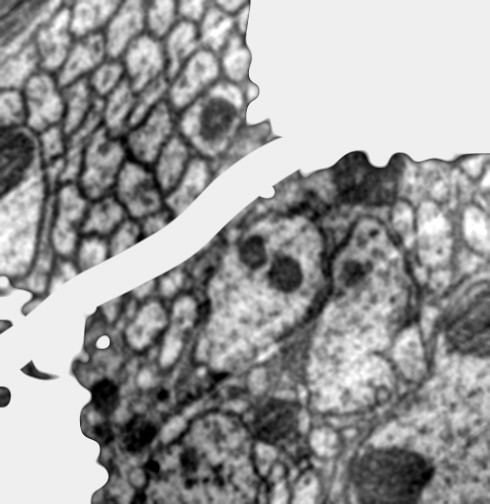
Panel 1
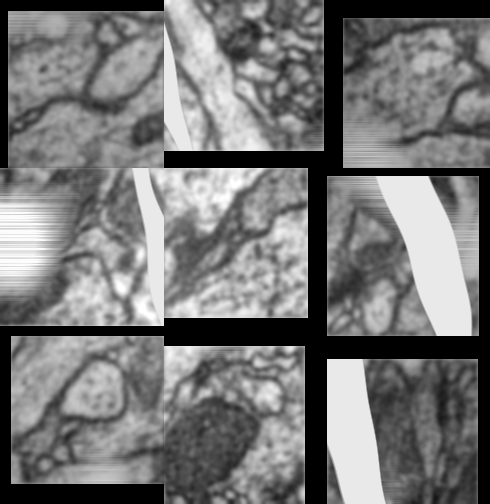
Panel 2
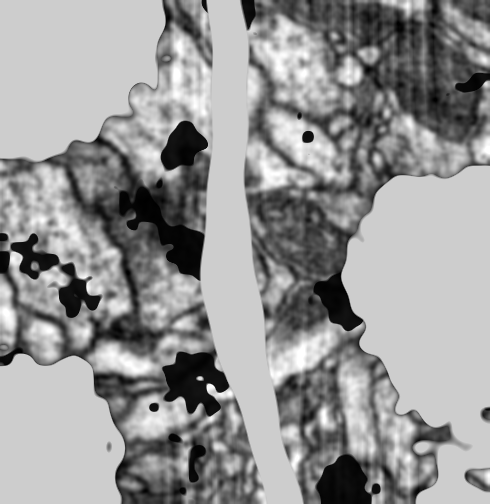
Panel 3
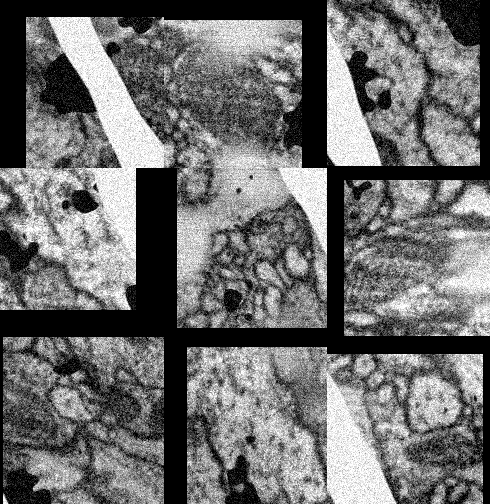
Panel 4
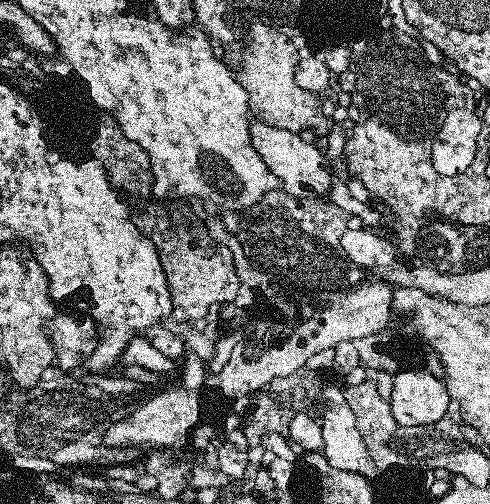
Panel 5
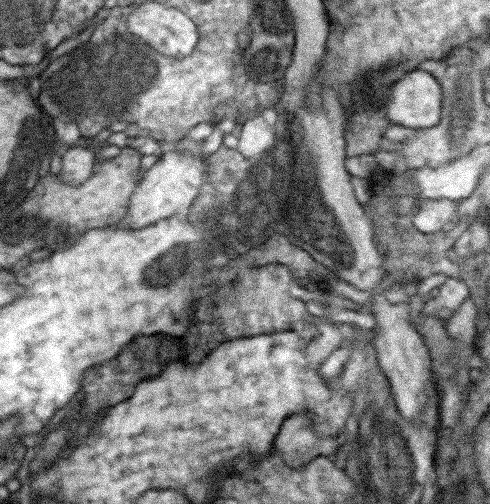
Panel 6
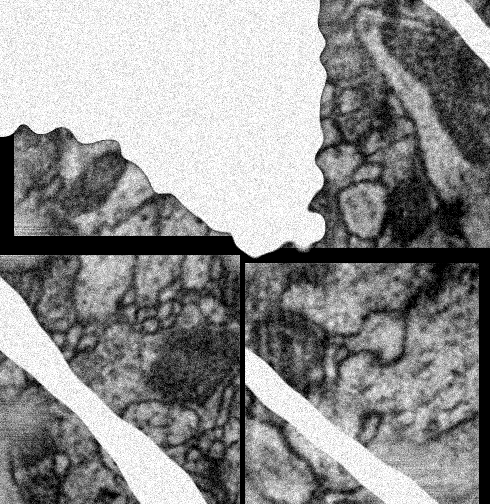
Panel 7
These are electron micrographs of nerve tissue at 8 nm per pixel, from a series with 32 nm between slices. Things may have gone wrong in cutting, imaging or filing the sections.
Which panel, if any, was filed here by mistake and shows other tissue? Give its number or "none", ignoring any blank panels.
1

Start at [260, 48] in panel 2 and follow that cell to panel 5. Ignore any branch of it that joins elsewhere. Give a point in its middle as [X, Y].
[273, 442]

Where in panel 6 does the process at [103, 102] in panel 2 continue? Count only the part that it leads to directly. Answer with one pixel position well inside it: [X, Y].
[170, 187]

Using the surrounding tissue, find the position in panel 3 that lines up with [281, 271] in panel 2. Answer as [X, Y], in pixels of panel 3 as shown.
[7, 178]

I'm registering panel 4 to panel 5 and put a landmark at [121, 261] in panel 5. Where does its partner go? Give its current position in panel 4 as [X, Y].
[283, 450]

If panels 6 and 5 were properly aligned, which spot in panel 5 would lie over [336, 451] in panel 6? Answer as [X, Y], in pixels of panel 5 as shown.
[60, 368]

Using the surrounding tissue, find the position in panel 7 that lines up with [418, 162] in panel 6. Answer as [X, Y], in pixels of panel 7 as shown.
[346, 149]

